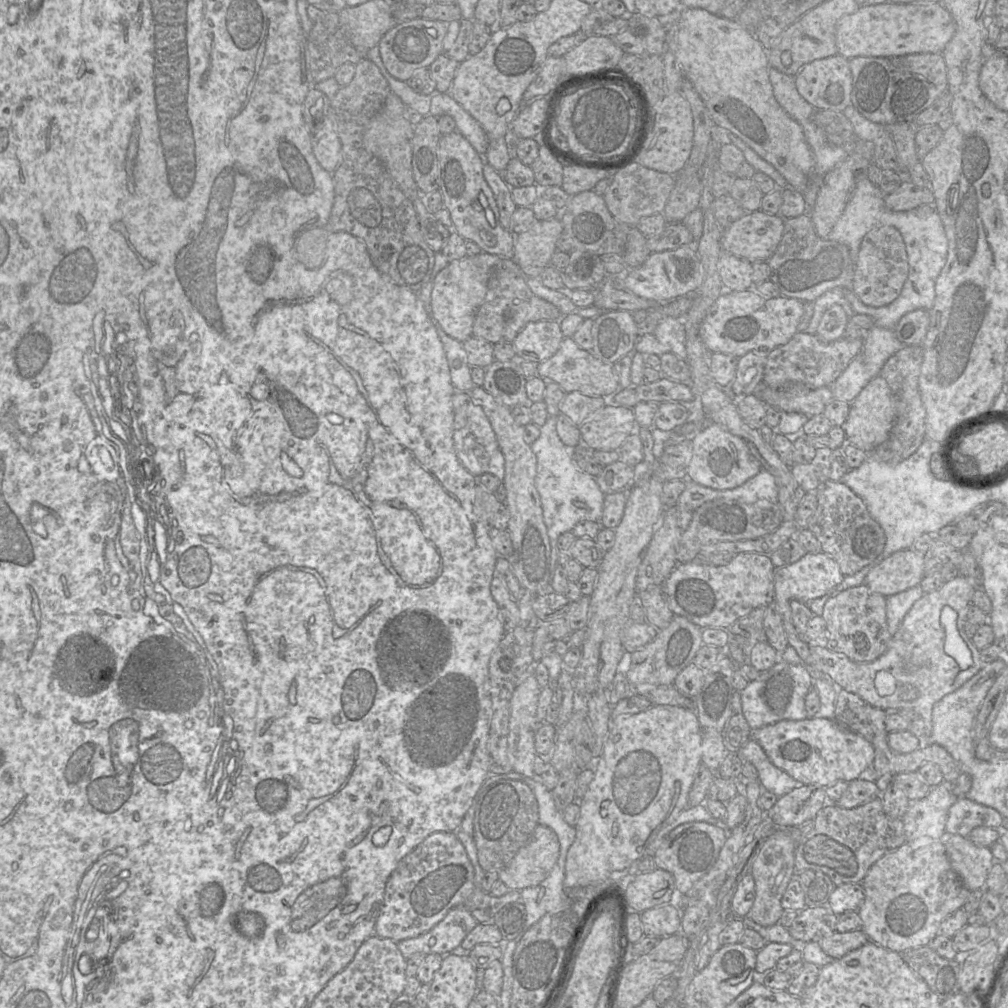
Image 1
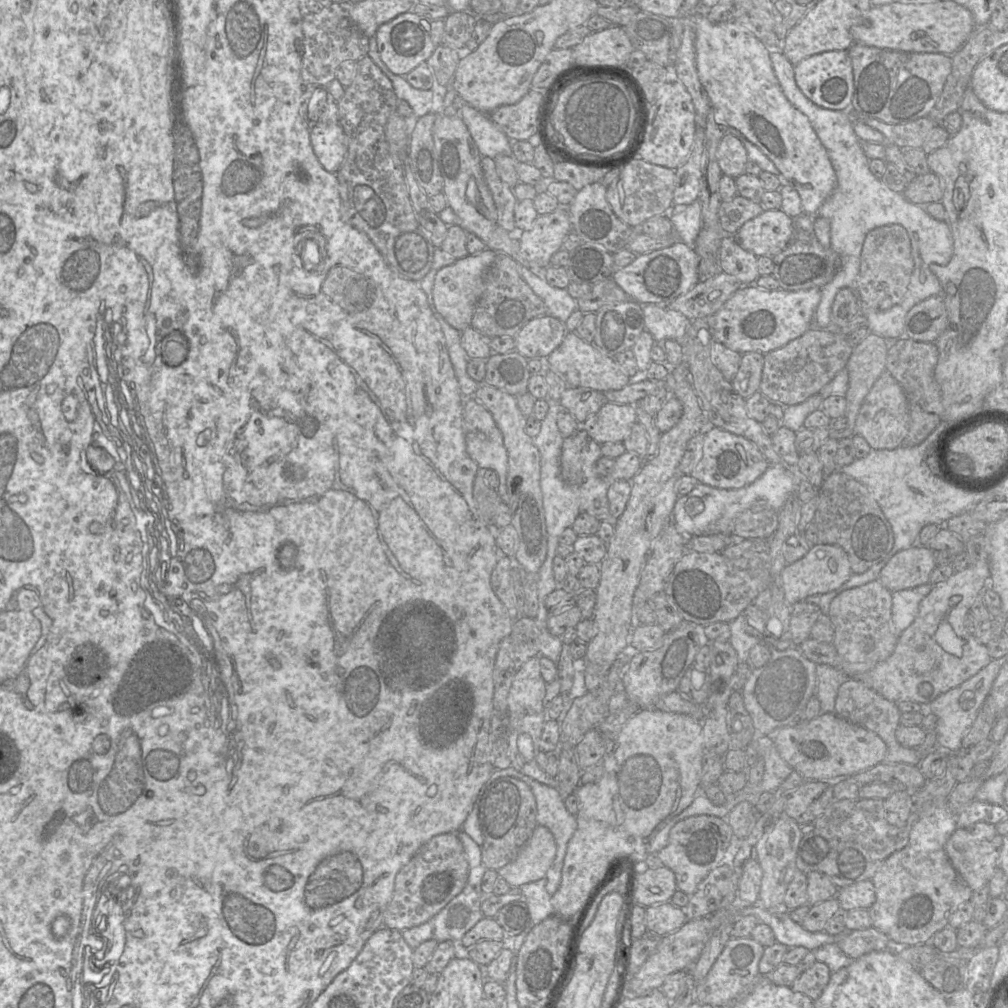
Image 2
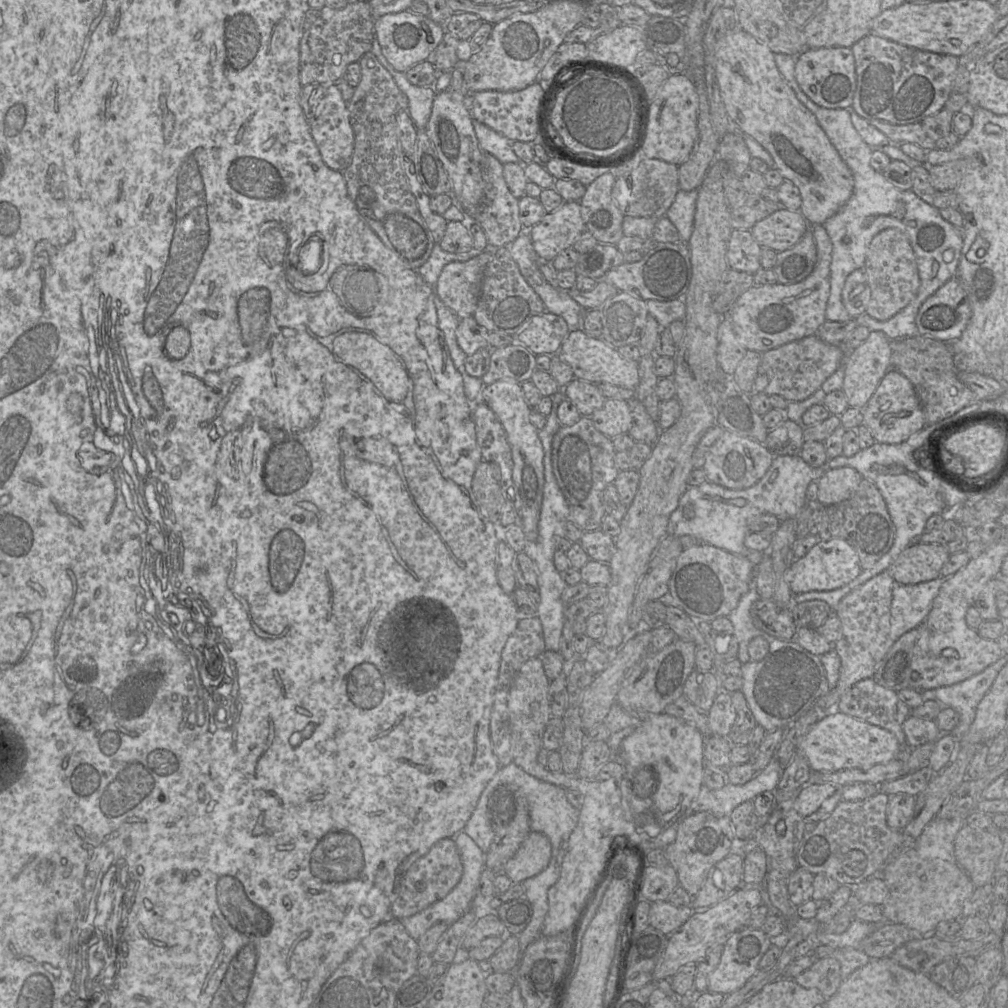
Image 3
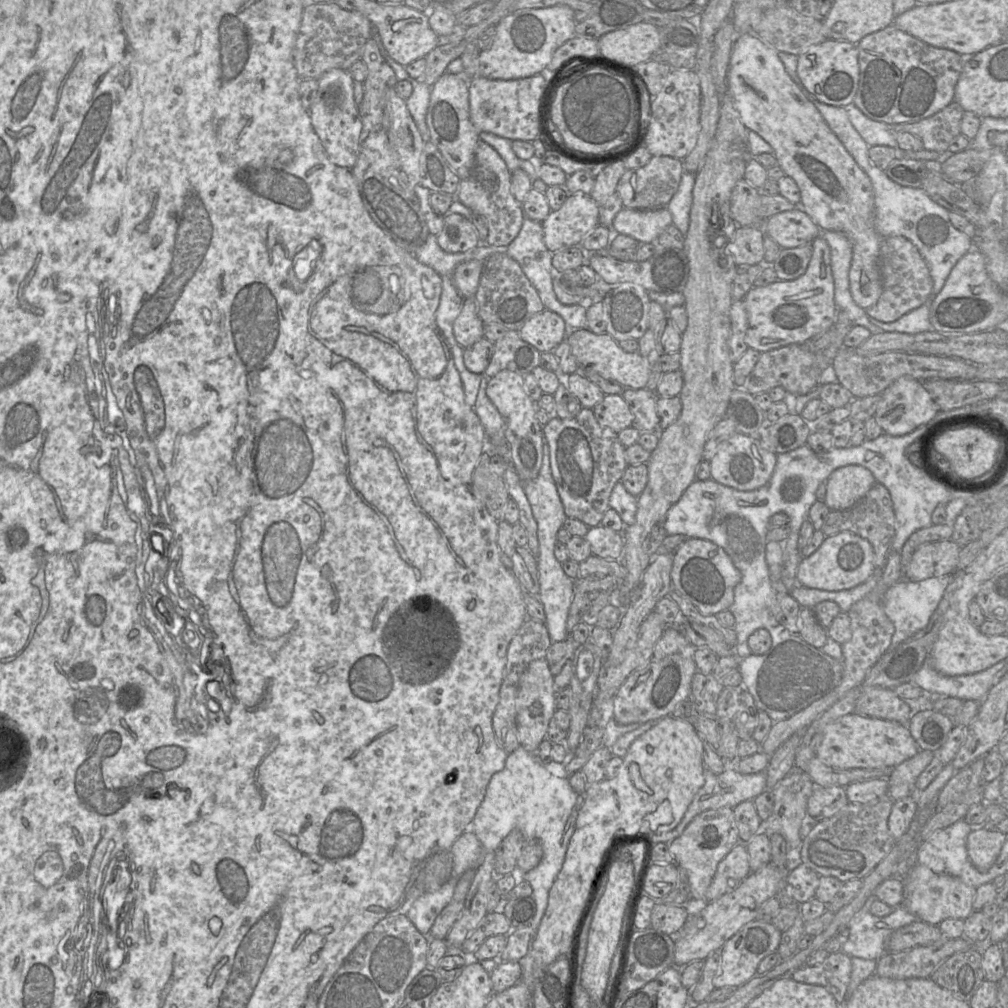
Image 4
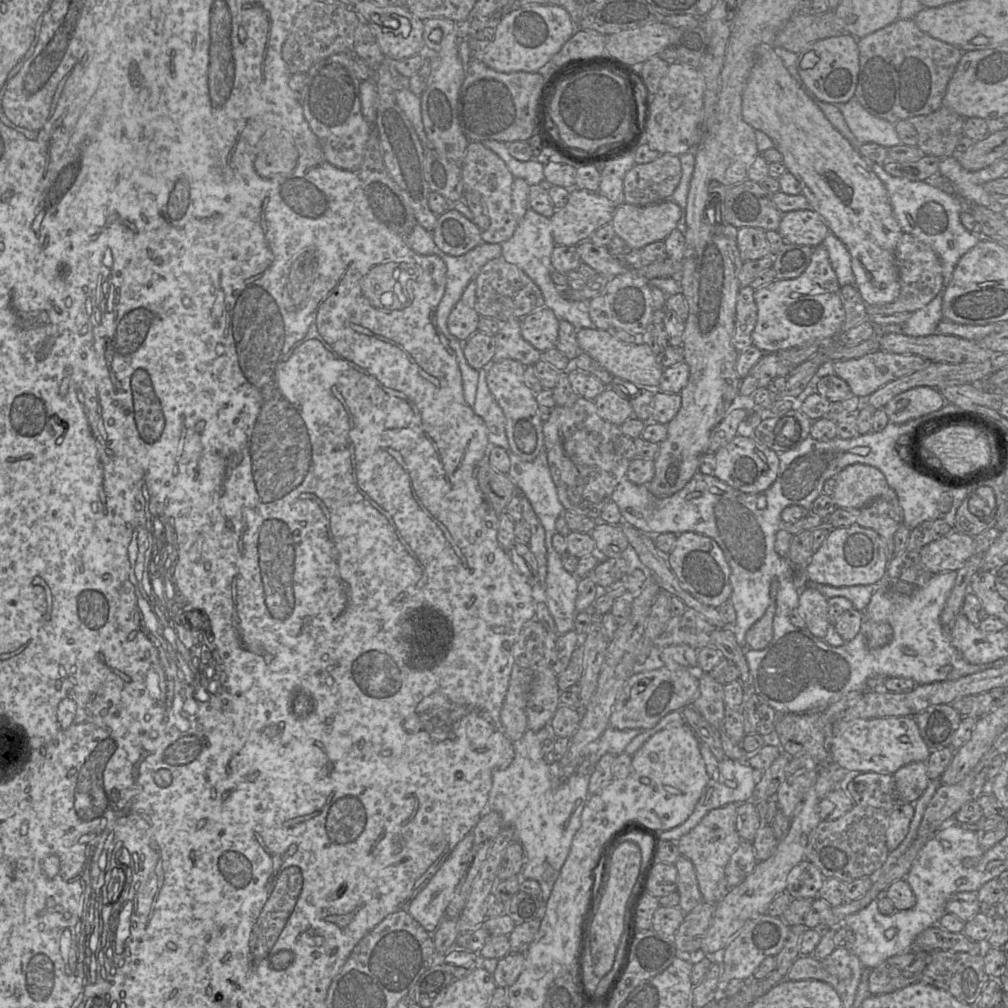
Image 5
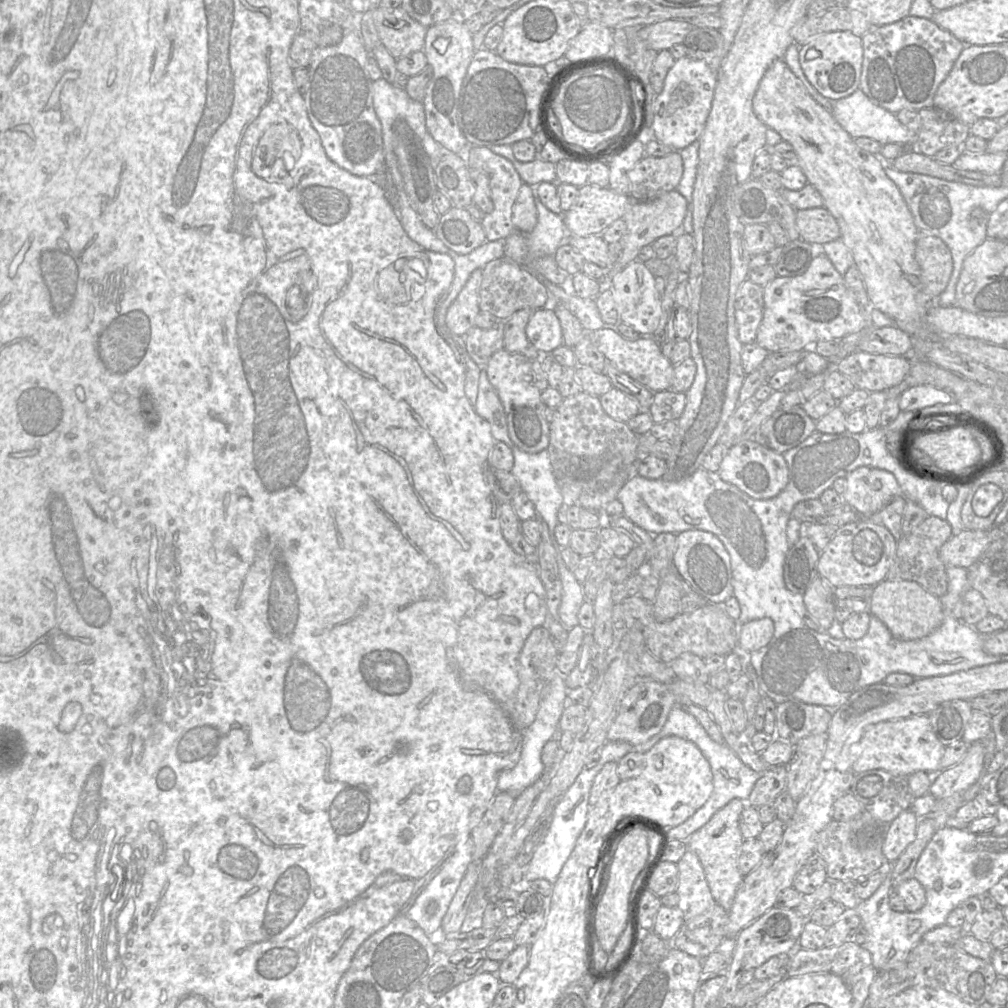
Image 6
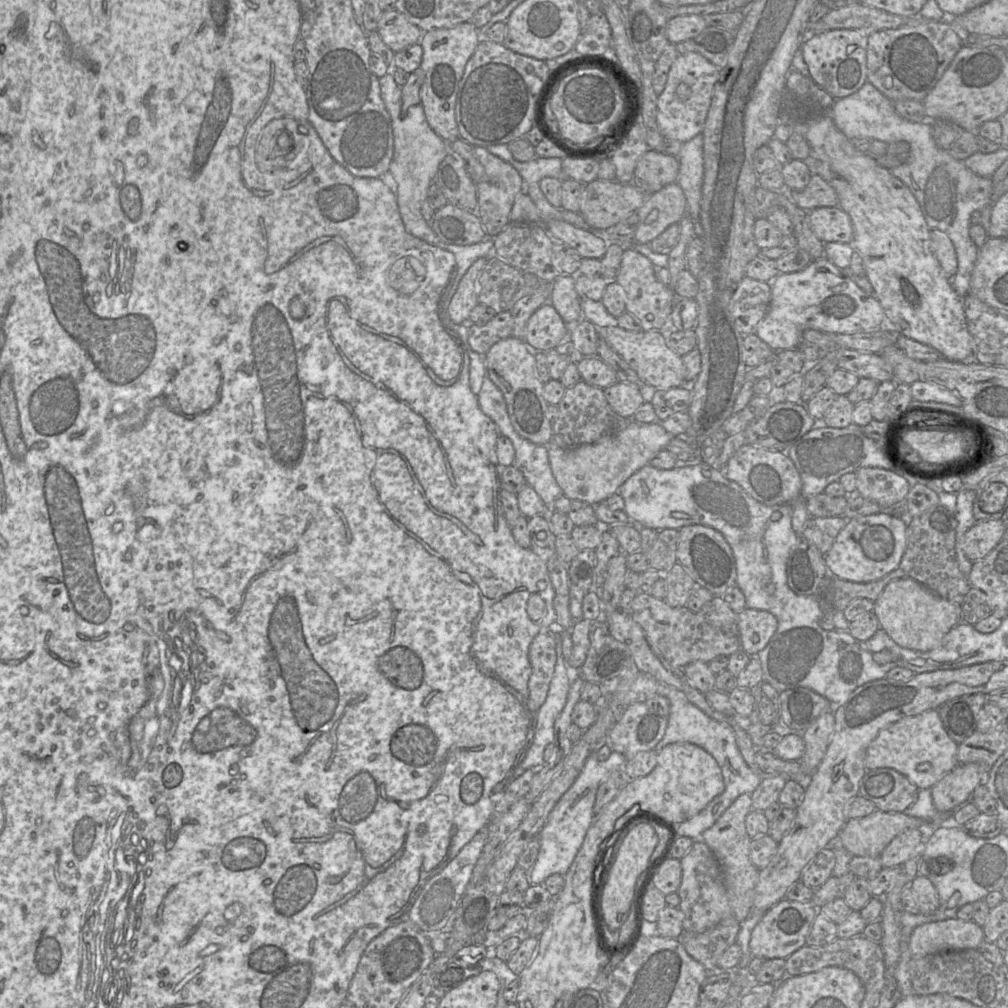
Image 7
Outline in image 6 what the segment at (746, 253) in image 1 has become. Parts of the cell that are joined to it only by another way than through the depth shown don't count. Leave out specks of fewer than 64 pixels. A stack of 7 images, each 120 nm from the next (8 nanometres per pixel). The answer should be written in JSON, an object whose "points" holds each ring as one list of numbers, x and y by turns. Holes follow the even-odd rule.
{"points":[[825,207,796,211,795,224,800,240,810,244,825,244,840,239,840,228]]}

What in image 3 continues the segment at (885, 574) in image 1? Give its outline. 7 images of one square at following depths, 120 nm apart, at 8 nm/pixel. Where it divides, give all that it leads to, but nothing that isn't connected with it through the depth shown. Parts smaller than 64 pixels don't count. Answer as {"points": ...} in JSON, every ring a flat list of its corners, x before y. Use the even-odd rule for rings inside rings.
{"points":[[913,542,888,569,896,584,912,585,940,577,950,553,946,545]]}

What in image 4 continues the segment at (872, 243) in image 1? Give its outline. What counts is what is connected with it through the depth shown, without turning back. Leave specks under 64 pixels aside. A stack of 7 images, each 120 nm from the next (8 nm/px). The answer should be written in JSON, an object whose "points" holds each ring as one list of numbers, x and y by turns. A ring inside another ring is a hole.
{"points":[[903,236,883,238,878,255,882,280,882,294,878,301,867,308,866,314,881,322,893,322,923,305,932,292,933,280,930,270,917,247]]}

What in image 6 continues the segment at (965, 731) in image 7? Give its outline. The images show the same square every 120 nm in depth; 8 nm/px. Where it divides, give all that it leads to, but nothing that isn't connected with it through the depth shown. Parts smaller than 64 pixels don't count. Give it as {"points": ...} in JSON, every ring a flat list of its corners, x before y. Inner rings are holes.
{"points":[[951,700,941,703,928,717,938,740,949,746,963,738,972,712,969,700]]}

